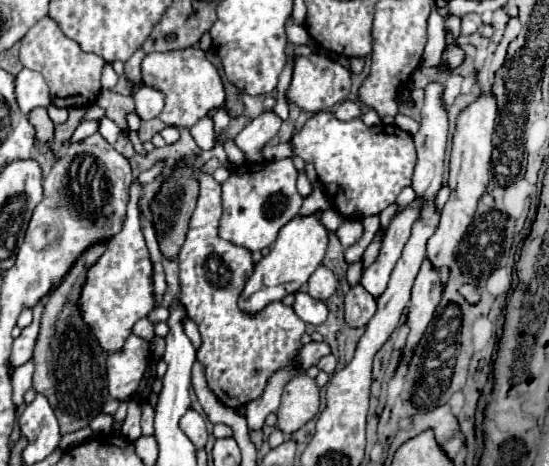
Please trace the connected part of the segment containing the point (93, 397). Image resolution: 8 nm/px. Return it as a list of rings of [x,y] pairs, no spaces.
[[[97,243],[77,259],[61,287],[55,289],[55,293],[49,297],[41,315],[39,337],[33,353],[33,389],[49,399],[59,419],[61,435],[87,427],[91,419],[97,417],[97,407],[101,413],[103,403],[109,399],[105,381],[105,353],[101,345],[97,345],[97,339],[93,337],[89,325],[85,325],[81,309],[77,305],[81,285],[85,283],[85,273],[89,271],[89,265],[93,265],[93,261],[97,261],[97,257],[105,253],[105,247],[105,243]]]

